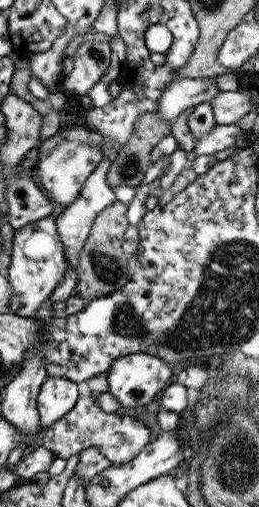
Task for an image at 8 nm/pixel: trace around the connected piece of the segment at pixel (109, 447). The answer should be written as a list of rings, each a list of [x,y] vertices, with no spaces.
[[[92,393],[81,396],[68,415],[50,426],[43,427],[43,430],[42,447],[51,450],[55,458],[68,460],[70,457],[79,457],[82,450],[94,446],[116,466],[136,459],[144,450],[144,446],[148,446],[150,442],[150,430],[144,423],[138,422],[137,419],[132,420],[130,415],[120,416],[102,411],[98,401],[94,401]]]

